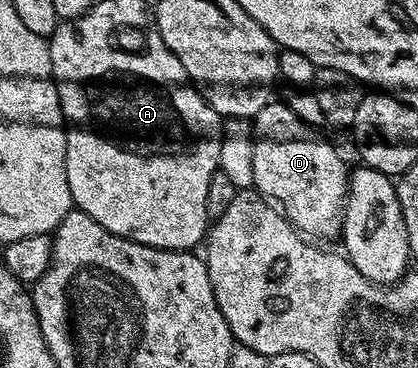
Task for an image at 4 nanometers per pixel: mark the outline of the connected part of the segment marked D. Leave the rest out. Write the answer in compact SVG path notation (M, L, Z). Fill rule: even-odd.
M277 101L268 102L254 117L254 138L252 140L252 144L254 145L254 181L252 182L252 187L255 188L259 194L263 195L265 199L278 205L284 218L287 219L301 235L311 237L316 241L324 241L320 239L332 239L335 235L337 238L344 229L344 203L348 199L348 176L350 174L350 167L344 164L344 159L336 152L335 145L327 143L327 141L320 136L320 133L313 130L308 124L303 123L302 120L291 111L287 102L276 102Z

